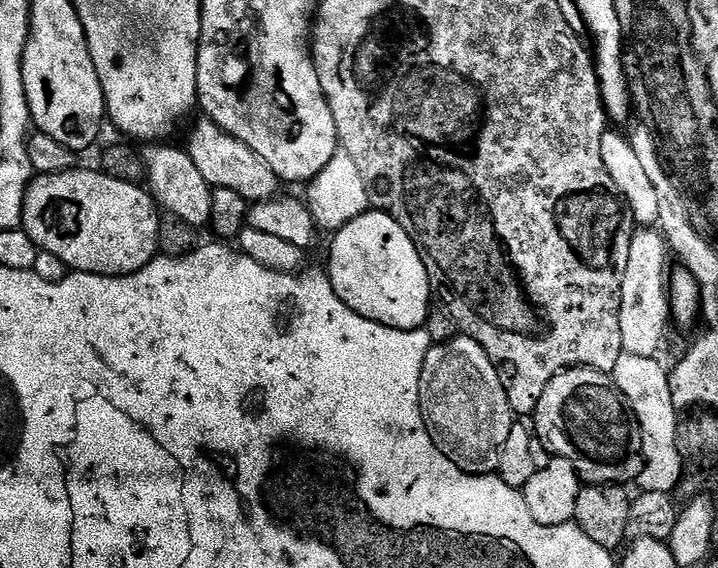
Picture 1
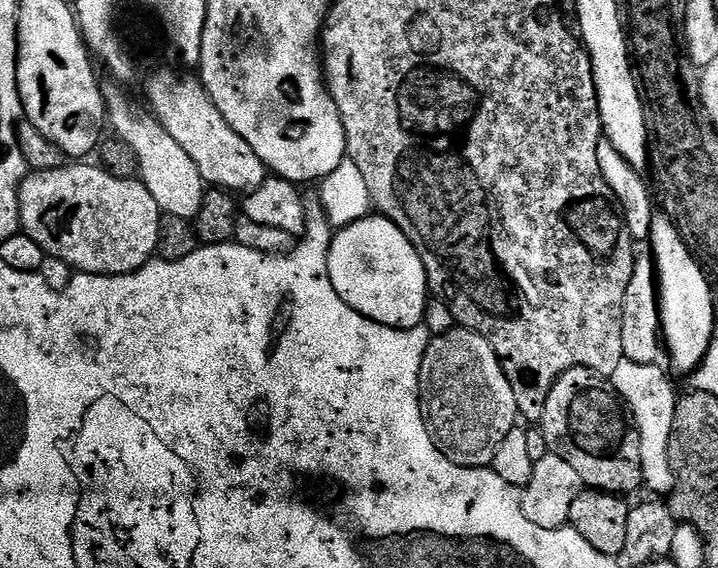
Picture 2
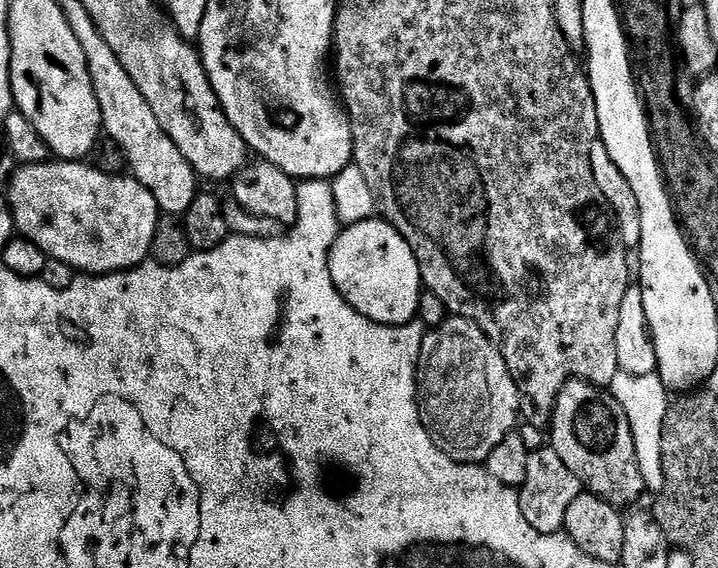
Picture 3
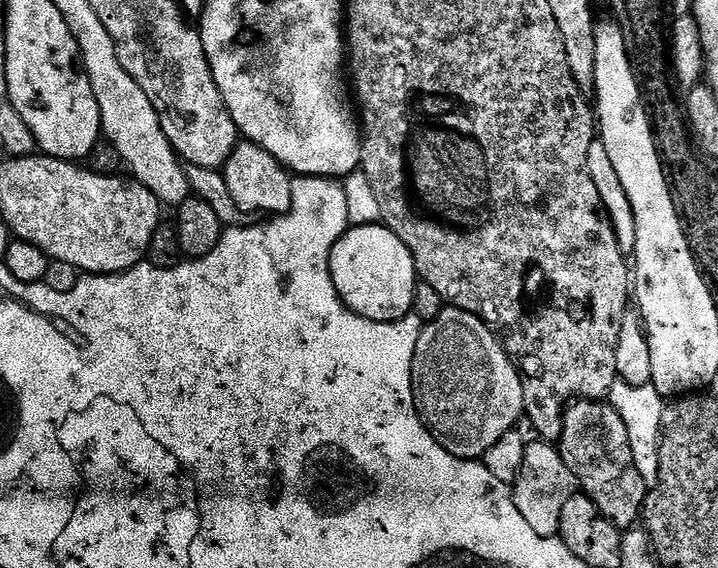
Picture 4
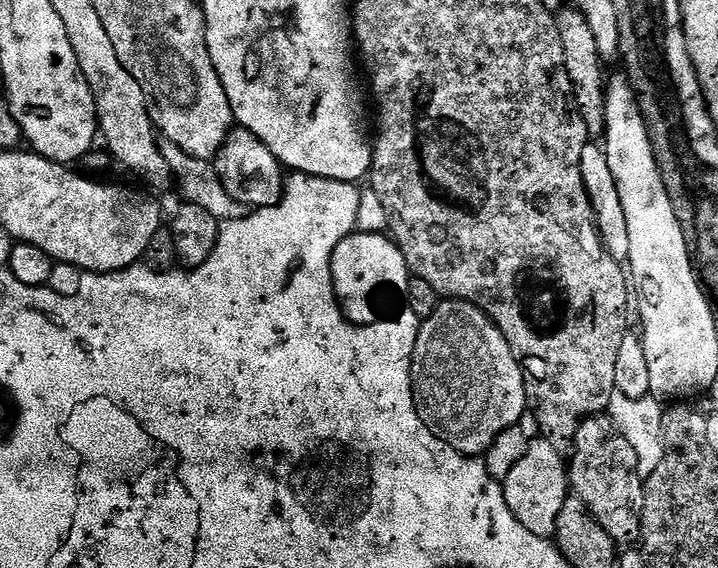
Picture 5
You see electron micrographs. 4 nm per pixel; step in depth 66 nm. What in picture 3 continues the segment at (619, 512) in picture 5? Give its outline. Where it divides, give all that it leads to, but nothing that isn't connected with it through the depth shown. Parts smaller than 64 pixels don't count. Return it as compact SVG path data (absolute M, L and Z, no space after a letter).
M567 380L552 411L550 447L558 454L558 458L562 458L562 462L566 462L566 470L577 476L587 491L614 507L631 509L631 504L640 495L645 495L642 470L634 450L634 434L630 430L630 418L626 418L626 410L622 410L611 391L589 380Z

